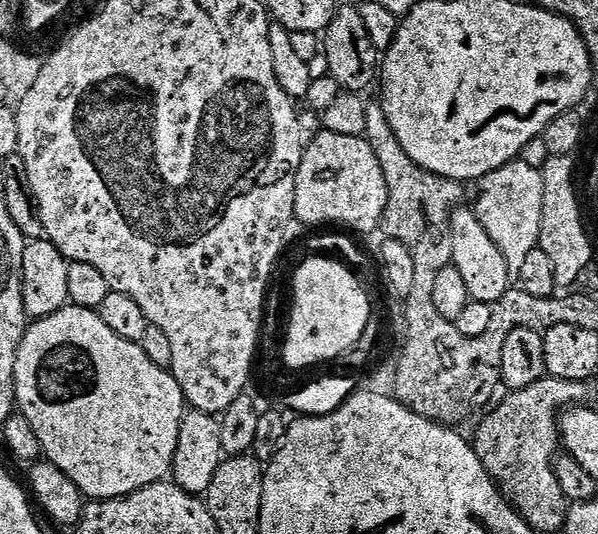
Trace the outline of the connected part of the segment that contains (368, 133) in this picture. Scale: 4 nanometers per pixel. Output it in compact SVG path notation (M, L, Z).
M371 117L367 121L364 139L371 145L383 169L383 177L387 181L389 196L385 215L453 215L462 206L465 191L460 182L423 169L399 145L399 137L395 137L395 129L384 117Z

